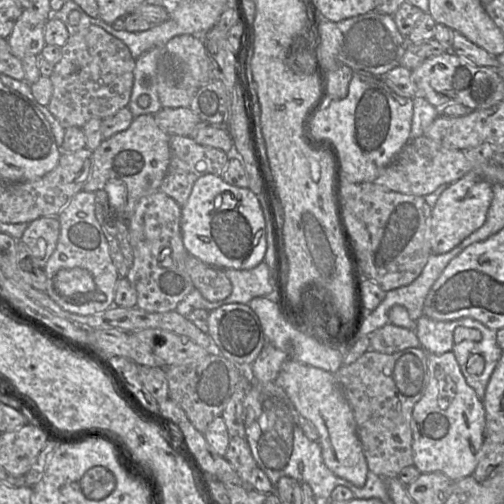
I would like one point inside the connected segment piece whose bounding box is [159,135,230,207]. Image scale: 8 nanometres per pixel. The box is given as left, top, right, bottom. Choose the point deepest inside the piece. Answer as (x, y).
(189, 161)

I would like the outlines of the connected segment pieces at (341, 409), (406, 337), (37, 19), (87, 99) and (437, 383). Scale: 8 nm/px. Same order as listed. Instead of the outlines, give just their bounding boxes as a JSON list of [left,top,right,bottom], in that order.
[[275,358,369,487],[369,323,419,354],[7,9,47,60],[47,25,136,129],[412,353,486,481]]

